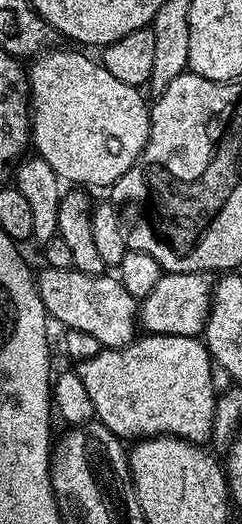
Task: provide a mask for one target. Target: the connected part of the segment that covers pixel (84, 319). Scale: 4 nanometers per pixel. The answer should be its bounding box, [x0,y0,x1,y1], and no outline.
[35,268,138,348]

